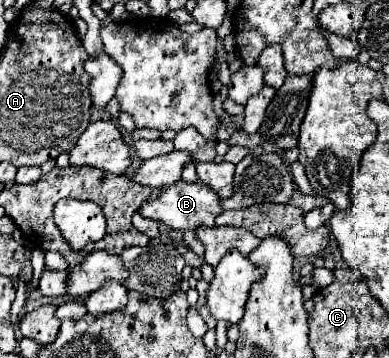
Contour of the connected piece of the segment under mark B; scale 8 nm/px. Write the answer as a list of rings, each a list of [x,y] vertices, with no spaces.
[[[178,181],[174,185],[164,187],[164,191],[160,193],[160,197],[156,201],[146,201],[140,207],[140,215],[160,221],[172,229],[196,229],[196,227],[212,227],[214,219],[224,211],[220,205],[220,195],[216,195],[216,191],[212,191],[210,187],[206,187],[204,183],[184,183]]]

